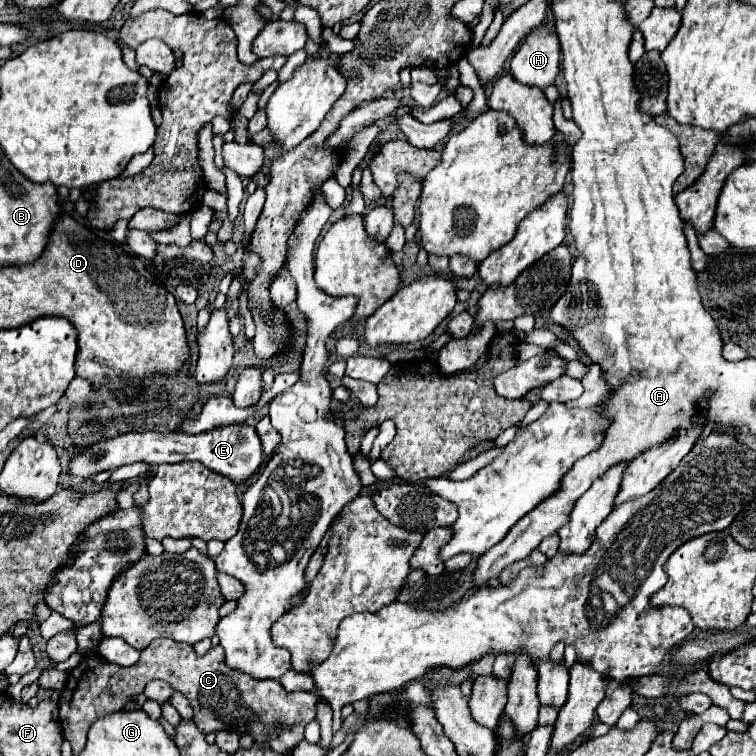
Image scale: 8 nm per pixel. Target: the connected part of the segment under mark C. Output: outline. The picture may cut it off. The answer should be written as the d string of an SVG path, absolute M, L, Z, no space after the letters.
M154 639L150 647L142 651L138 663L120 667L104 661L100 655L88 655L68 675L68 683L60 695L60 725L64 737L70 741L74 755L86 745L86 733L90 725L108 713L124 709L124 705L152 679L162 679L178 689L194 709L194 721L202 733L218 731L246 731L254 737L256 745L268 745L276 753L286 753L304 739L304 727L316 715L316 703L320 697L310 691L286 693L280 681L252 679L242 671L232 671L224 663L222 647L212 647L206 655L196 655L188 643L176 643L174 639Z

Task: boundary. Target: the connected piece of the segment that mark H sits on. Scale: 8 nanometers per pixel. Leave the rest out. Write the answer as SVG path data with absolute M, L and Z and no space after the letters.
M544 25L536 27L528 39L518 47L510 61L510 75L530 87L546 89L554 85L554 79L560 71L560 43L554 33Z

